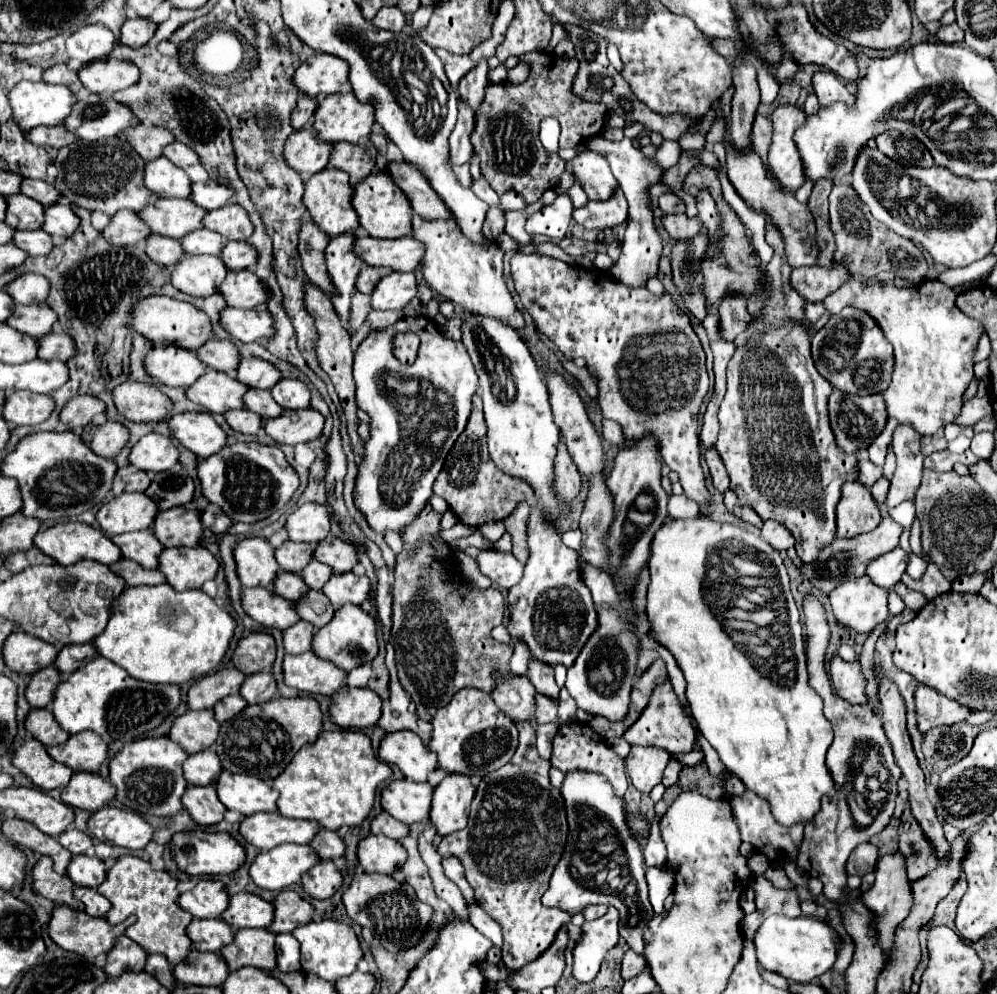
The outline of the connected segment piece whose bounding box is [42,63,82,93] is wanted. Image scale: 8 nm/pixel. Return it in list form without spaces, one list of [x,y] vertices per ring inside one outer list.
[[[56,63],[52,65],[50,69],[44,71],[44,77],[42,77],[46,83],[58,83],[58,85],[66,85],[68,89],[72,89],[74,93],[78,89],[82,89],[82,83],[78,79],[78,71],[70,69],[66,63]]]

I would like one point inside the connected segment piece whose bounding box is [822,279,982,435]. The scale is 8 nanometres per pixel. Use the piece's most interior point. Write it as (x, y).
(933, 341)

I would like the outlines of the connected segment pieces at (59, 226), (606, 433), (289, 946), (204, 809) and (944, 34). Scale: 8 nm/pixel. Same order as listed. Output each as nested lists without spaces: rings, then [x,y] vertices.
[[[60,199],[54,207],[46,209],[46,221],[44,221],[44,231],[50,233],[52,237],[68,237],[72,235],[80,225],[80,217],[72,211],[68,199]]]
[[[604,419],[604,423],[602,423],[602,437],[604,437],[606,441],[614,443],[616,447],[626,441],[626,439],[624,439],[624,433],[622,433],[622,427],[620,427],[616,421],[608,421],[608,419]]]
[[[290,933],[276,935],[276,953],[278,953],[278,969],[282,973],[302,971],[300,967],[300,945],[296,943],[296,937]]]
[[[212,785],[208,787],[188,787],[182,799],[184,809],[190,813],[190,817],[198,825],[214,825],[222,821],[222,815],[226,813],[226,807],[220,803],[216,789]]]
[[[956,23],[942,25],[936,33],[936,39],[942,43],[960,43],[960,41],[964,41],[964,31]]]

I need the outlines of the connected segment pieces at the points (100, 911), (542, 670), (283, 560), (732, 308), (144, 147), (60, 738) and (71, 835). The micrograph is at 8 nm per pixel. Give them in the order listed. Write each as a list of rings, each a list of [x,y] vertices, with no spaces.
[[[76,887],[74,895],[86,905],[86,913],[92,917],[106,917],[106,913],[112,907],[112,903],[108,903],[104,895],[100,895],[96,889],[90,887]]]
[[[530,657],[528,661],[528,679],[542,695],[554,695],[558,697],[558,685],[554,681],[554,669],[548,663],[540,663],[538,659]]]
[[[286,541],[276,549],[276,561],[284,571],[300,573],[314,559],[314,547],[310,543],[294,543]]]
[[[742,293],[726,295],[718,305],[718,313],[720,313],[720,325],[724,331],[724,339],[734,341],[734,337],[738,333],[746,331],[748,311],[744,307],[744,295]]]
[[[140,123],[138,127],[130,127],[122,135],[128,139],[128,143],[132,143],[132,147],[146,161],[158,159],[162,155],[164,147],[174,141],[174,135],[168,129],[152,127],[152,125],[144,125],[144,123]]]
[[[32,709],[26,717],[26,729],[40,741],[44,743],[46,747],[52,747],[52,745],[60,745],[64,743],[70,733],[64,731],[56,719],[52,717],[52,711],[48,709]]]
[[[68,829],[58,837],[60,845],[64,845],[72,853],[90,853],[92,851],[92,839],[88,833],[78,829]]]

